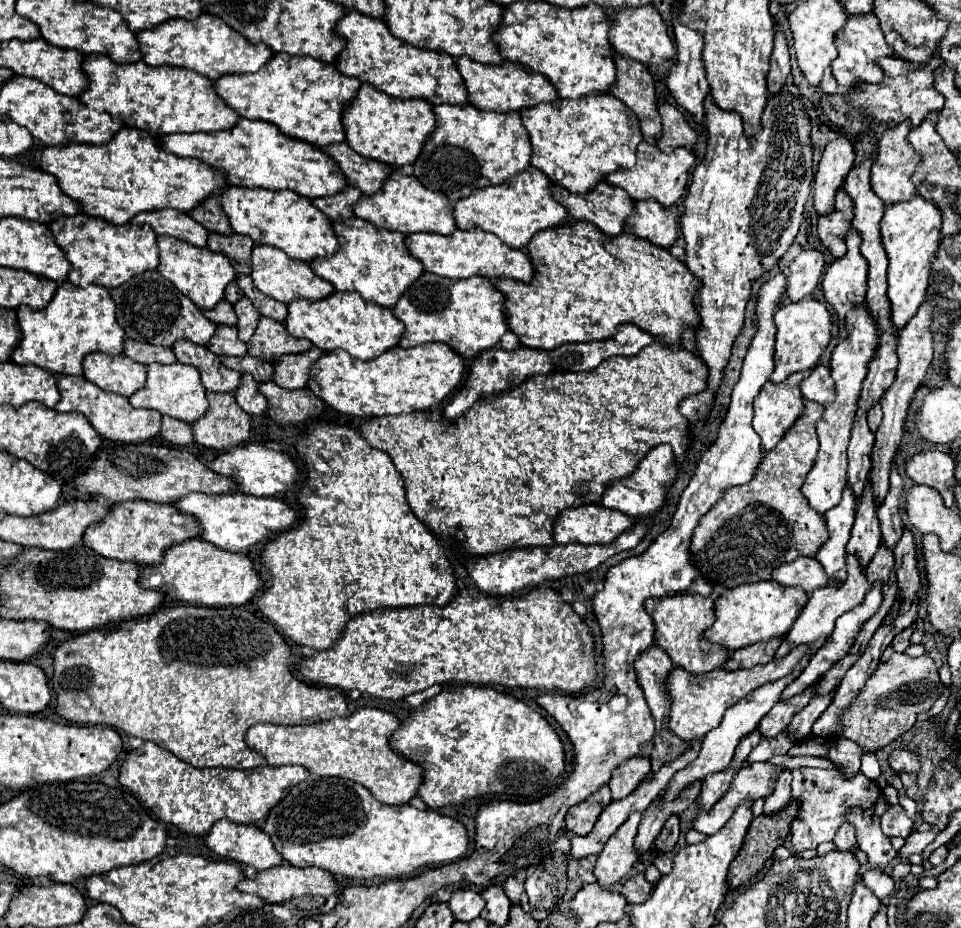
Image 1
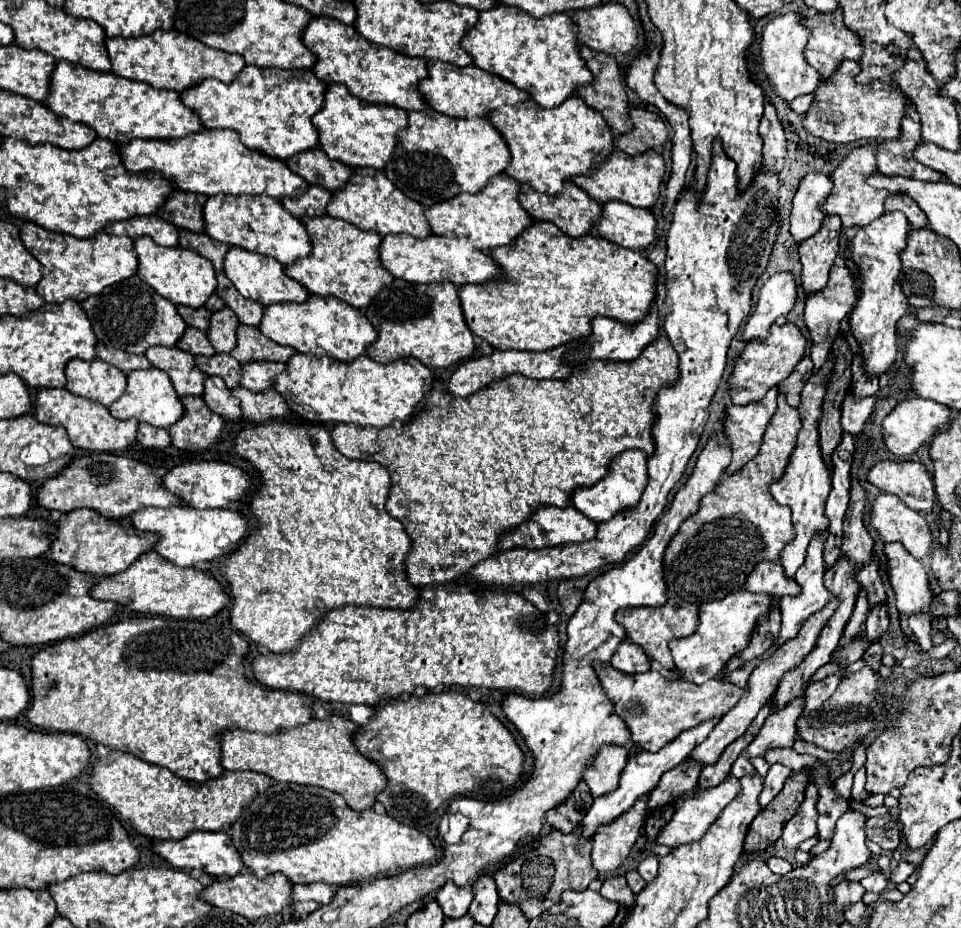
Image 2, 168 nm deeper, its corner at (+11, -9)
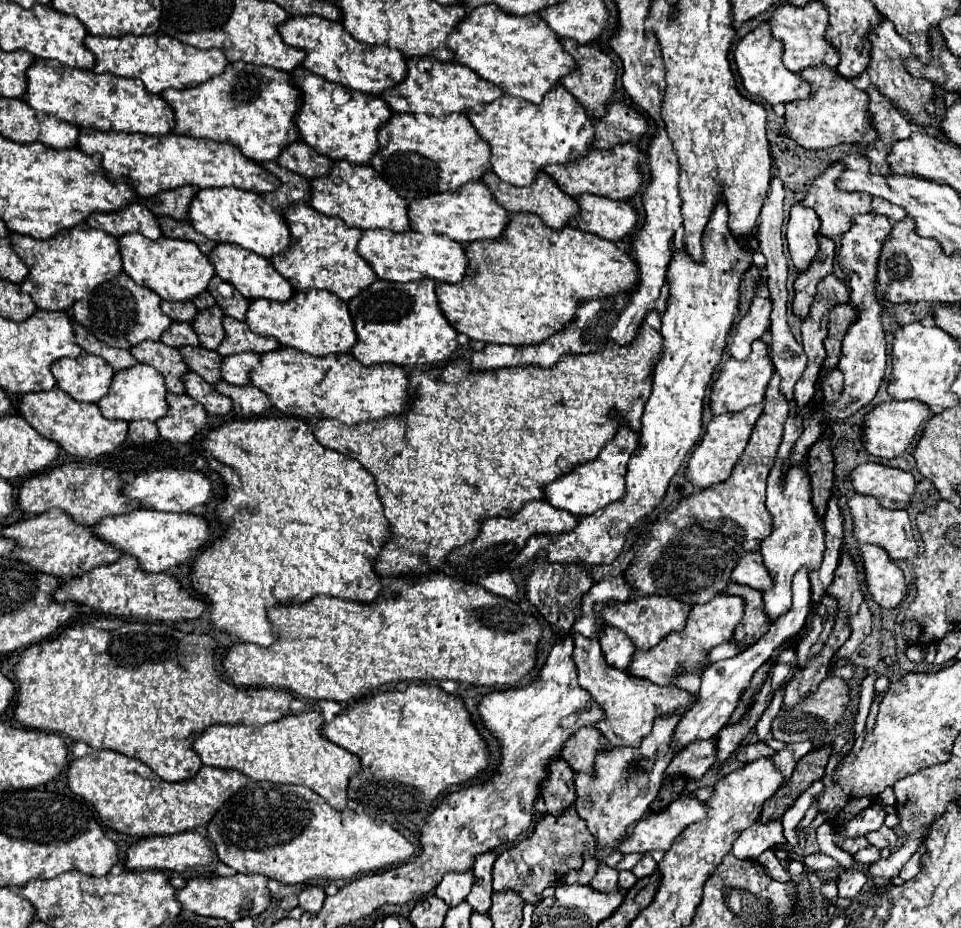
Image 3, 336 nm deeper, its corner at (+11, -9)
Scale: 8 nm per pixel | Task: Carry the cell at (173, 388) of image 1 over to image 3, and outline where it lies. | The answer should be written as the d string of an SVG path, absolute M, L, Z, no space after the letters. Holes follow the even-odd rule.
M138 363L130 369L122 369L114 375L110 393L98 401L98 407L104 413L116 413L116 415L104 415L112 419L124 419L124 421L136 421L136 419L148 419L148 421L158 421L168 413L168 403L166 403L168 391L164 389L164 379L156 369L150 365Z

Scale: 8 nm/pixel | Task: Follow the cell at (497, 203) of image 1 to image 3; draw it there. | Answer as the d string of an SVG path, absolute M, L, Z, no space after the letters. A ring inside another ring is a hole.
M472 181L460 187L456 193L438 193L424 199L414 199L408 215L412 229L418 233L446 233L450 239L462 245L502 237L510 219L510 213L496 203L490 189L482 181Z

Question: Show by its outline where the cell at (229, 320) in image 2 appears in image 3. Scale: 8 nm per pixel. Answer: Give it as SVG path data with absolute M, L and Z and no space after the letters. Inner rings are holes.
M214 305L210 309L204 309L196 315L196 321L192 323L192 329L196 331L200 345L206 349L218 349L224 341L224 311Z

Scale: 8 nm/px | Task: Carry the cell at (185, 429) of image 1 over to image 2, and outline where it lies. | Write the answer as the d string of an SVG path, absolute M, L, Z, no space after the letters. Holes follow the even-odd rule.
M138 423L138 433L136 433L138 443L142 443L144 447L156 447L156 449L164 449L170 445L170 437L166 429L148 425L148 423Z

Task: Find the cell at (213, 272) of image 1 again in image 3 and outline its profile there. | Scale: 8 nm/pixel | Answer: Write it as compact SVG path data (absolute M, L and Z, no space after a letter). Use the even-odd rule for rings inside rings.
M128 233L118 239L120 253L124 261L124 271L138 283L156 291L164 301L192 301L206 291L210 279L214 277L214 267L198 245L192 241L178 241L160 237L158 241L140 237L140 233Z

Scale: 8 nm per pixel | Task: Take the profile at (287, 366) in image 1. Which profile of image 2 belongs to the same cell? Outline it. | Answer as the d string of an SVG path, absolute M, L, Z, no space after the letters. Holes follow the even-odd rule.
M254 361L242 365L240 371L240 385L250 389L250 391L264 391L272 387L272 381L278 373L282 373L286 365L282 363L264 363L264 361Z

